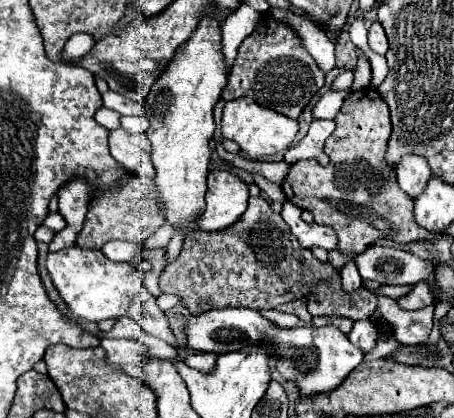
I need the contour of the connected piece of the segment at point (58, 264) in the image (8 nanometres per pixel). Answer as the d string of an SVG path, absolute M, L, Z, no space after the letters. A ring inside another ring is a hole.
M71 246L71 248L59 250L59 252L49 252L45 268L47 268L51 282L57 288L61 300L69 306L69 310L73 312L75 318L99 324L101 320L129 314L145 328L145 332L171 344L179 352L179 356L183 356L185 364L189 364L191 368L211 370L215 366L215 360L217 360L215 354L195 356L187 348L179 346L173 330L169 328L169 320L167 320L165 312L155 304L155 296L145 288L141 270L133 268L131 264L111 262L109 258L105 258L105 254L101 250L81 250L79 246Z

